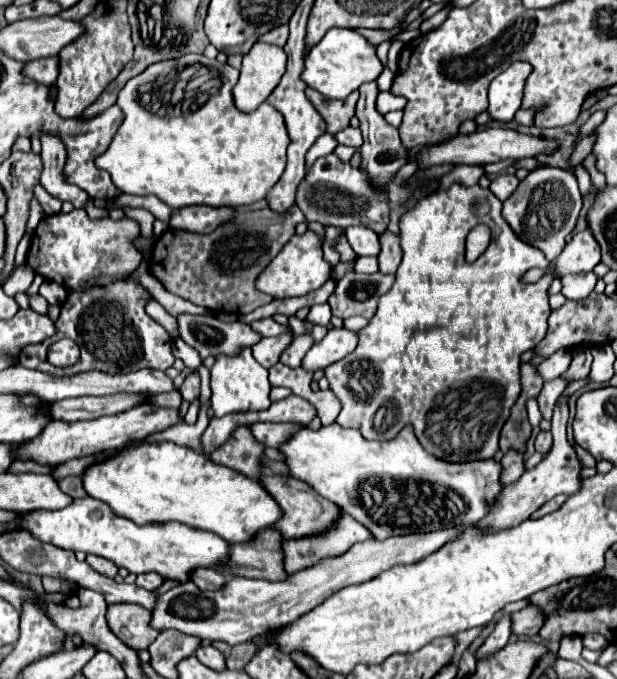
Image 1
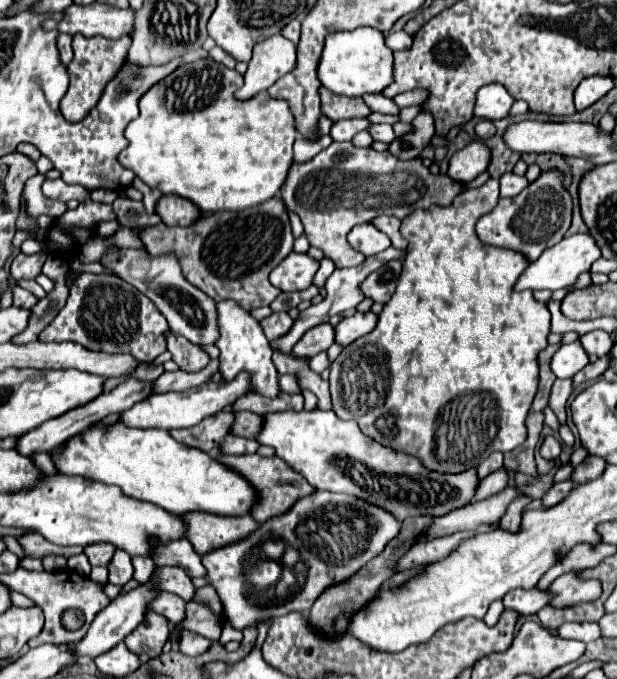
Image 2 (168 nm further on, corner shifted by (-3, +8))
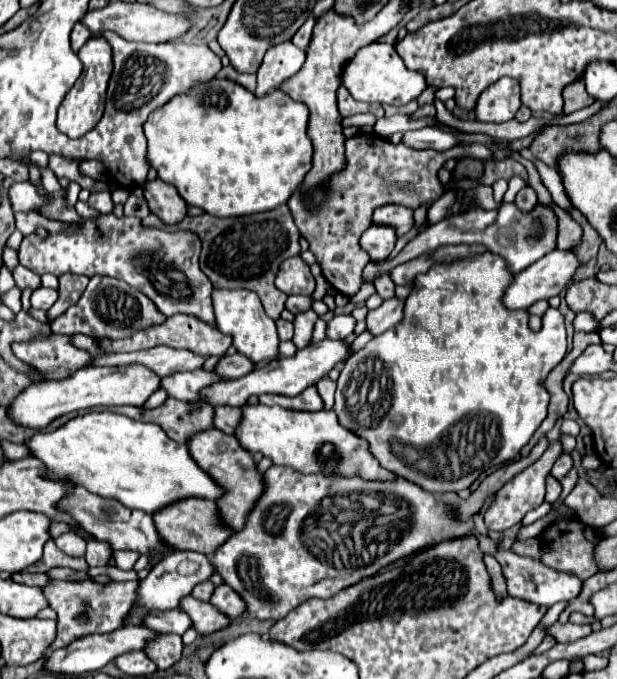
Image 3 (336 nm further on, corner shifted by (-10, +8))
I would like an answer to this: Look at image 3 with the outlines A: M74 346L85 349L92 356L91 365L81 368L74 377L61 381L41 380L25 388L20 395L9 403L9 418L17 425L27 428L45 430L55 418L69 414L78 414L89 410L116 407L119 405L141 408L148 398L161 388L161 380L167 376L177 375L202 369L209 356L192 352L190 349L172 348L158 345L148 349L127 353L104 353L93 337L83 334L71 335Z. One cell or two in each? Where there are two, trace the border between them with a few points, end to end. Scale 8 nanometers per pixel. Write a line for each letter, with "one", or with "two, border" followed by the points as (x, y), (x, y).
A: two, border (90, 365), (141, 363), (150, 367), (163, 378)

